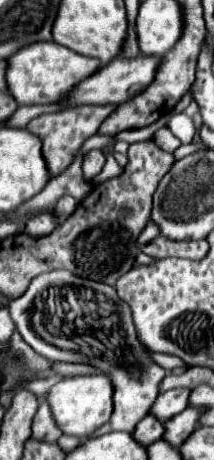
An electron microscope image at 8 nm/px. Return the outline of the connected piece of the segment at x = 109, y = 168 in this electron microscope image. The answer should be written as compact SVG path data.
M109 153L109 155L107 155L107 161L105 161L105 165L103 165L103 169L101 169L101 173L99 173L97 177L93 177L93 185L99 185L99 183L103 183L103 181L107 181L107 179L113 179L113 177L119 177L121 173L123 173L123 169L117 165L113 153Z

